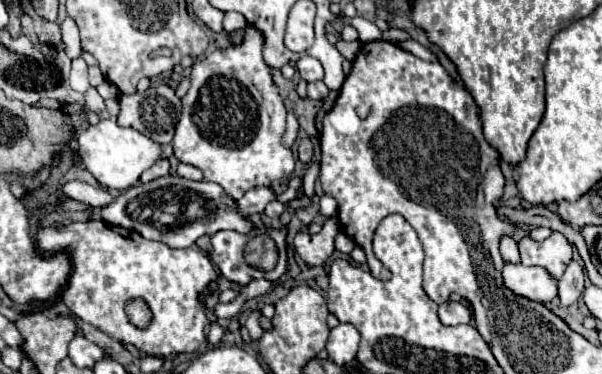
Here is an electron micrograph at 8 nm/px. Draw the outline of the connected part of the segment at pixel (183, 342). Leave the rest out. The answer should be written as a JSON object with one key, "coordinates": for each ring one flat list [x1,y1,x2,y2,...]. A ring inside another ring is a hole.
{"coordinates":[[70,221,60,225,48,225,38,231,38,251,44,257,56,255,56,253,68,253,72,259,72,273,66,283,66,287,60,293,60,301,80,317,84,323,90,323,104,331,106,335,118,339,120,343,130,343,148,355,176,355,176,353,194,353,204,341,206,341,206,307,200,297,204,295,204,289,218,279,218,271,210,263,206,251,198,247,188,249,170,249,164,243,148,241,142,235,134,233,132,229,124,229,112,223,104,221],[132,299,146,301,150,305,150,313,154,313,150,325,146,329,138,329,136,325,130,325,130,319,126,317,126,303]]}

